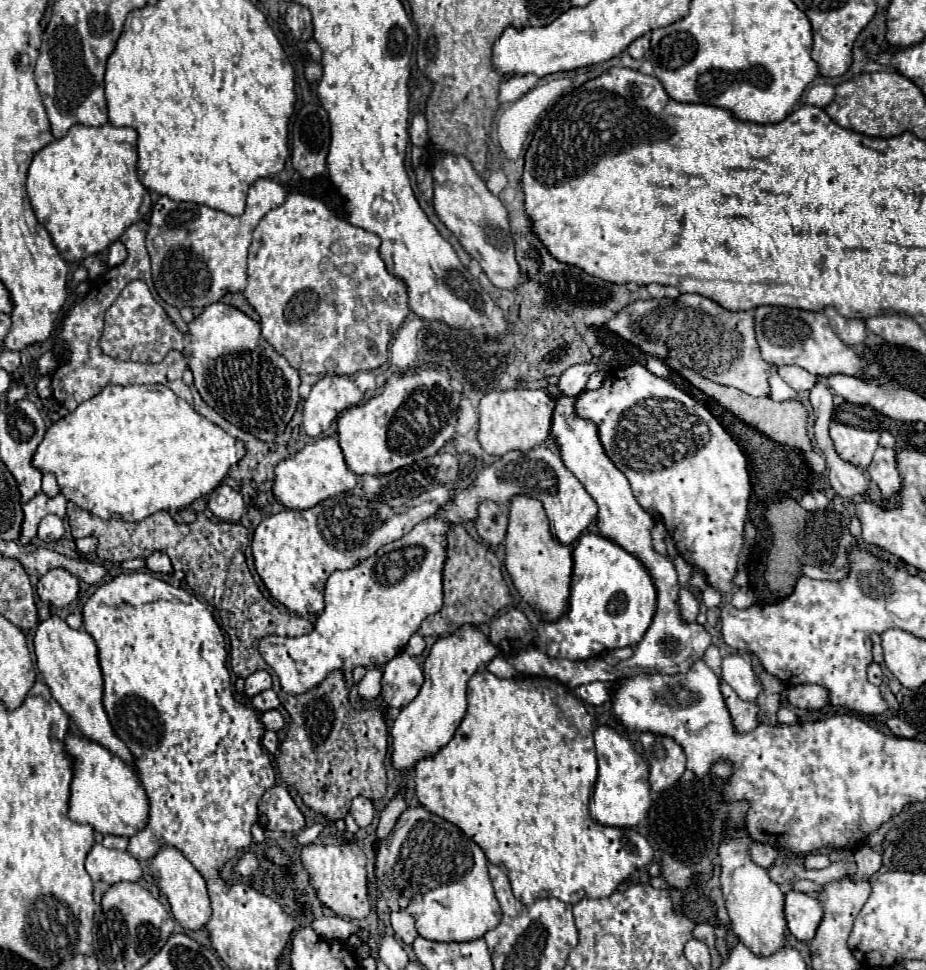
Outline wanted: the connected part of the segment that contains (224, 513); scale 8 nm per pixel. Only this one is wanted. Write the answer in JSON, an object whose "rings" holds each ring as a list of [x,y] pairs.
{"rings":[[[219,485],[211,493],[209,509],[213,511],[215,517],[219,517],[221,521],[229,521],[229,523],[237,523],[247,513],[247,505],[241,493],[233,491],[229,485]]]}

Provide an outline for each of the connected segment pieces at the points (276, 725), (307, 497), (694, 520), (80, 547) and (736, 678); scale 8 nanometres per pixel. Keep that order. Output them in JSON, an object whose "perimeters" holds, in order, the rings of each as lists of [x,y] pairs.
{"perimeters":[[[[273,709],[273,711],[265,711],[263,717],[261,717],[261,721],[263,721],[265,729],[273,729],[273,731],[279,731],[279,729],[285,725],[281,713],[275,711],[275,709]]],[[[321,437],[305,445],[297,455],[283,459],[275,467],[273,495],[287,509],[309,509],[319,501],[335,497],[357,485],[357,477],[345,467],[345,459],[335,437]]],[[[631,365],[627,369],[617,369],[617,371],[609,371],[607,377],[603,379],[603,385],[595,391],[583,391],[579,397],[577,397],[577,415],[585,417],[585,419],[591,419],[597,427],[599,427],[599,439],[603,443],[603,449],[605,453],[609,455],[609,459],[625,473],[625,477],[629,479],[631,483],[631,489],[639,501],[639,505],[643,509],[655,509],[661,513],[665,525],[667,525],[667,531],[671,533],[681,557],[685,557],[691,565],[695,563],[699,569],[703,569],[707,573],[707,581],[717,587],[721,593],[727,593],[731,591],[731,579],[737,571],[737,557],[739,557],[739,551],[743,547],[743,525],[745,525],[748,516],[748,503],[749,495],[751,495],[751,475],[749,475],[749,469],[747,469],[747,455],[743,453],[743,449],[739,447],[739,443],[725,431],[725,427],[703,407],[699,405],[695,399],[691,399],[687,393],[683,393],[681,389],[677,389],[671,381],[663,379],[663,377],[657,377],[653,373],[649,373],[643,365]]],[[[83,537],[83,539],[77,539],[75,545],[77,545],[77,551],[79,551],[79,553],[87,555],[87,553],[93,553],[93,551],[97,549],[97,539],[93,539],[93,537]]],[[[727,655],[721,661],[721,681],[727,683],[741,699],[755,701],[761,693],[761,683],[753,673],[751,661],[741,655]]]]}

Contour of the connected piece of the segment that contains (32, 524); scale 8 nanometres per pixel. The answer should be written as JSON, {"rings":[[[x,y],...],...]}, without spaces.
{"rings":[[[39,491],[31,501],[27,501],[23,505],[23,529],[21,529],[21,539],[19,543],[29,543],[35,535],[37,535],[37,525],[39,521],[49,515],[49,513],[55,513],[59,517],[65,517],[65,495],[63,493],[57,493],[55,497],[49,497],[45,495],[43,491]]]}

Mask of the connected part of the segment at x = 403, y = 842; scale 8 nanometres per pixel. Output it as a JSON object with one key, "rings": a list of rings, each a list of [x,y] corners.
{"rings":[[[425,807],[405,809],[391,835],[379,841],[377,847],[377,885],[381,895],[387,899],[391,909],[407,911],[417,925],[421,937],[431,941],[473,941],[483,937],[489,929],[497,927],[501,921],[501,909],[493,893],[493,885],[487,873],[487,857],[477,843],[473,843],[465,833],[453,823],[441,819],[439,815],[429,813]]]}

